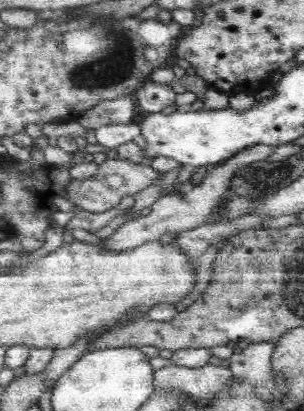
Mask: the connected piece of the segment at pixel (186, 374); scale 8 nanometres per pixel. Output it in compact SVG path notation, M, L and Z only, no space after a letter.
M207 363L199 368L166 365L153 373L154 390L190 391L192 395L209 394L211 390L223 390L223 382L233 377L229 367Z

